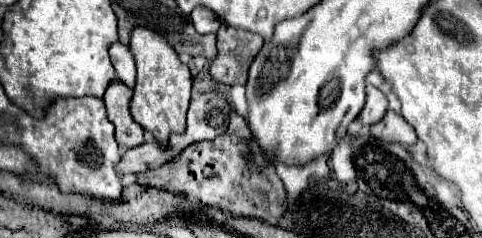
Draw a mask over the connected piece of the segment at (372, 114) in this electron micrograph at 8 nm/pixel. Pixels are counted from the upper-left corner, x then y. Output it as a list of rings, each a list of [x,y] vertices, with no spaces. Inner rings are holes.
[[[366,86],[366,106],[362,108],[358,120],[366,126],[372,126],[386,114],[386,110],[388,110],[386,96],[378,88]]]

